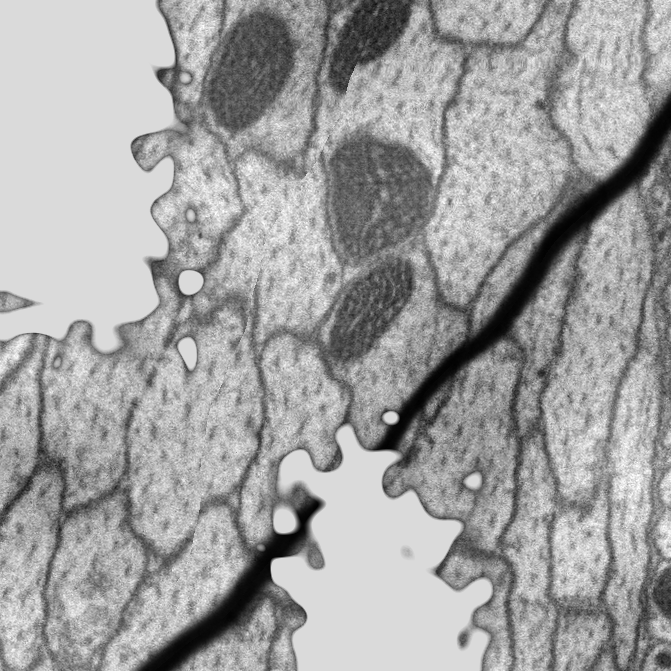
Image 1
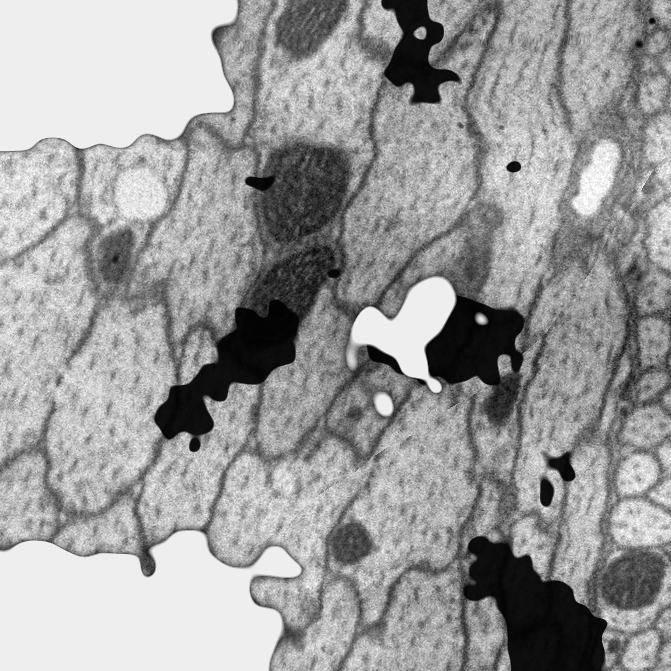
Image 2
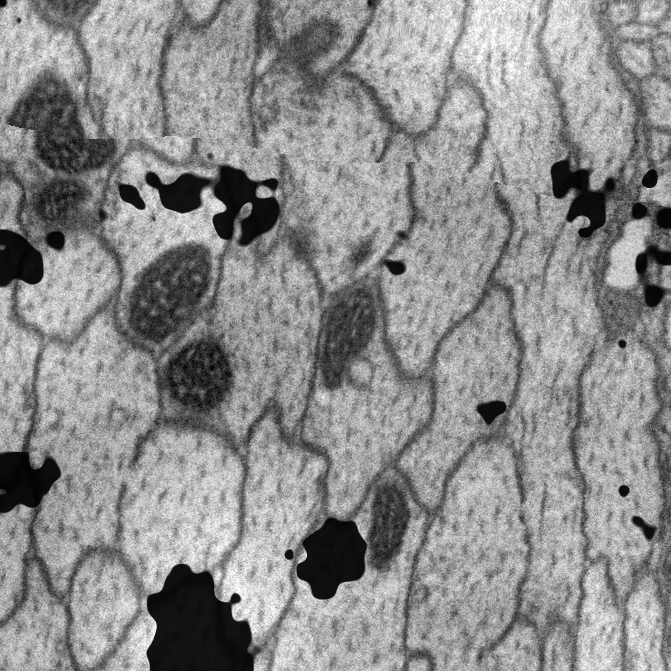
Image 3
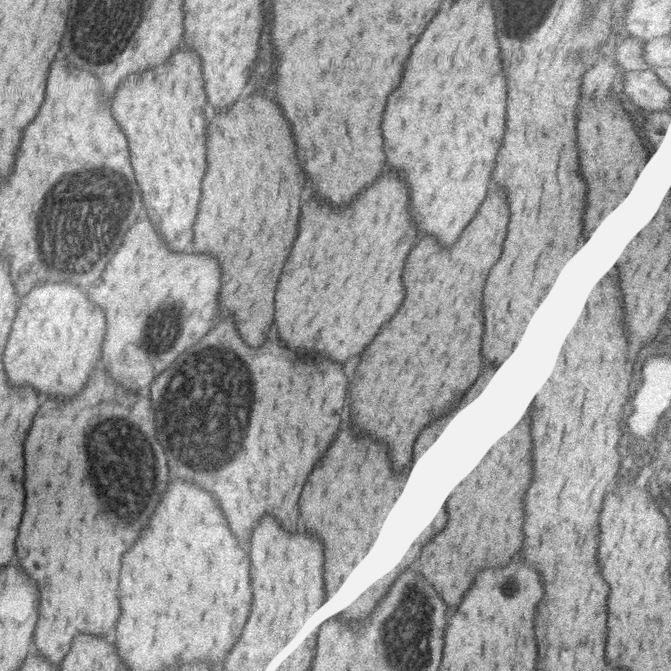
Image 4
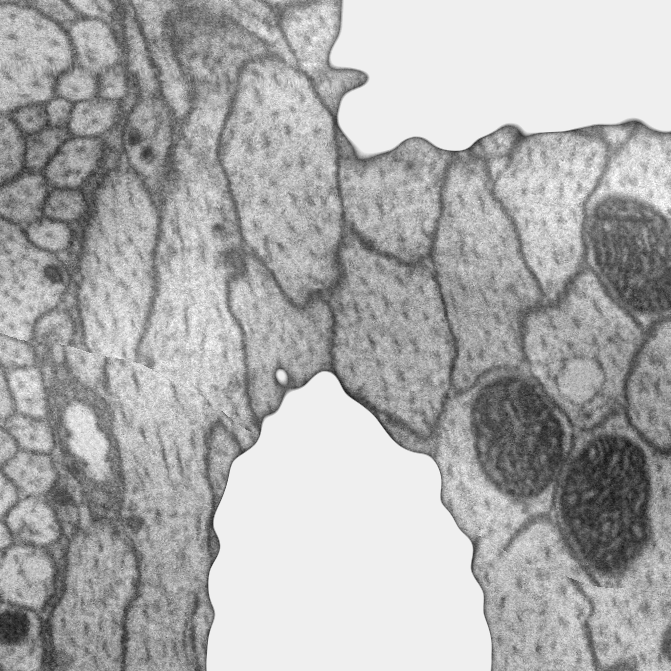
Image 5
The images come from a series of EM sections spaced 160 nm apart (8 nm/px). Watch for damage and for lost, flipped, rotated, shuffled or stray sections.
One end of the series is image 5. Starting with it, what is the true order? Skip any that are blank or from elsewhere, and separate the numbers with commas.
5, 4, 3, 2, 1

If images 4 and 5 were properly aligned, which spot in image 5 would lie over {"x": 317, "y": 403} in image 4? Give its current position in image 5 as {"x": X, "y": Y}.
{"x": 403, "y": 428}

